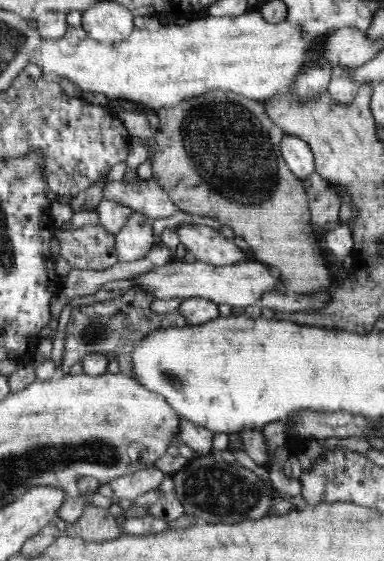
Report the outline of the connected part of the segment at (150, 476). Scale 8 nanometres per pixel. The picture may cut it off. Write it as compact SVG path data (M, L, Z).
M148 465L145 469L140 469L131 475L121 475L111 479L109 483L114 491L115 502L119 499L135 500L139 495L156 489L163 478L167 475L154 465Z

